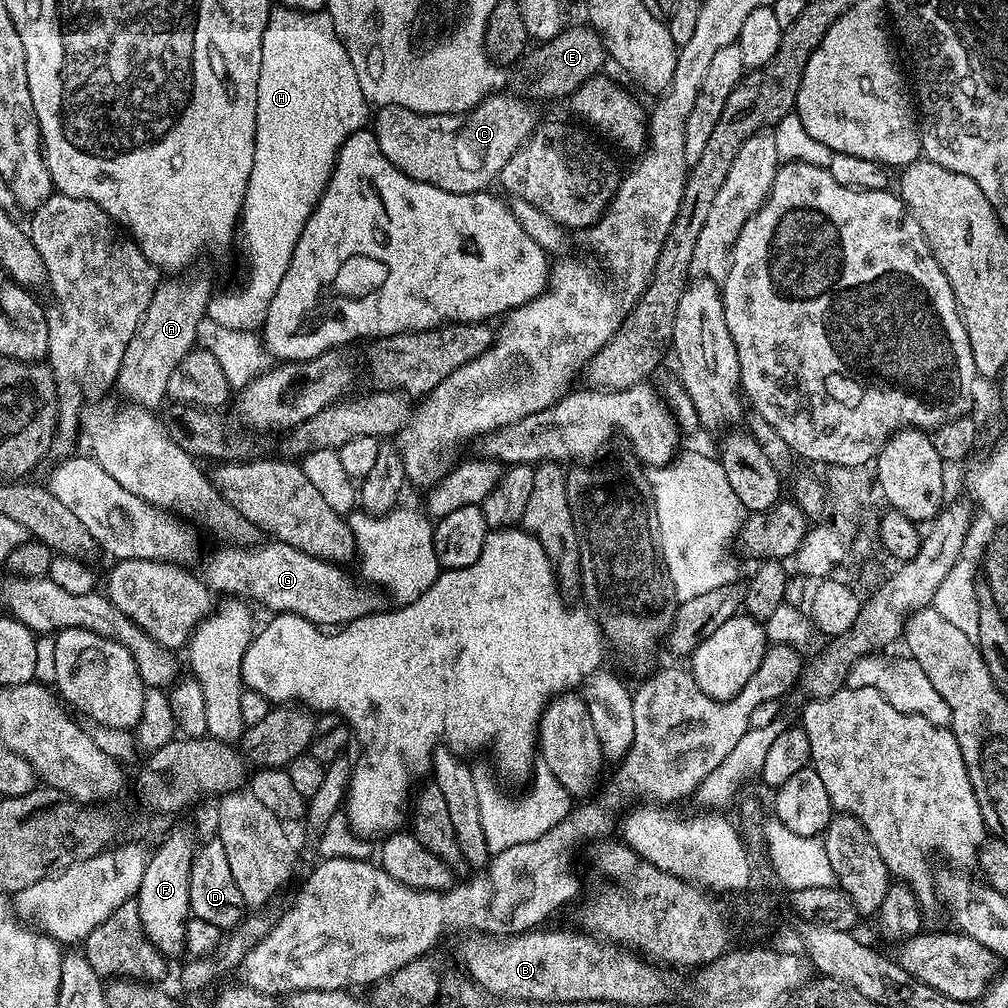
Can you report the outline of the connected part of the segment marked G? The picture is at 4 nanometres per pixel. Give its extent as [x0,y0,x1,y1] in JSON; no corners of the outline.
[201,540,385,628]

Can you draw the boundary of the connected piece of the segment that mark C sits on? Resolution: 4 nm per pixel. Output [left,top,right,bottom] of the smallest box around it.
[374,94,538,196]

